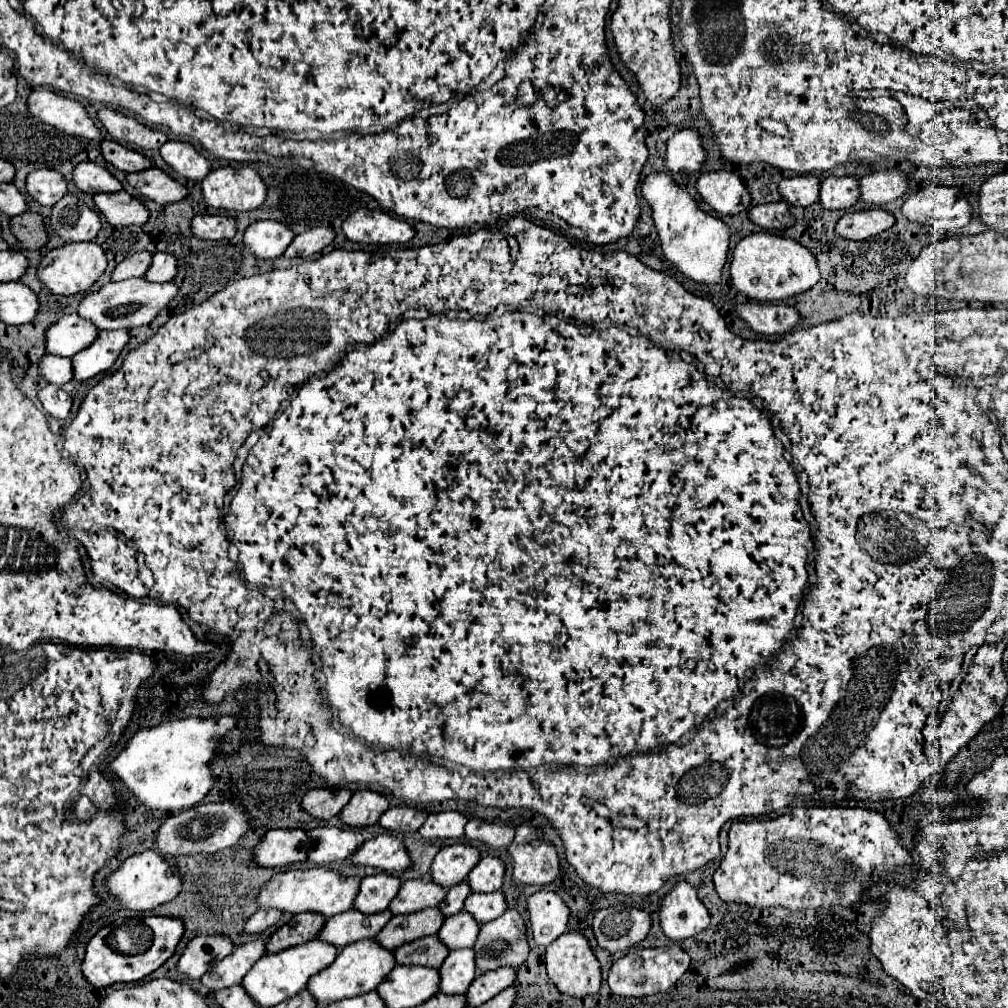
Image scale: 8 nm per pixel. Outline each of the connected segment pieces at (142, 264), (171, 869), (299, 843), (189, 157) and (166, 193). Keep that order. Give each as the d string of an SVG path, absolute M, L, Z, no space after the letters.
M148 251L130 255L120 265L116 265L116 269L112 273L112 281L124 281L124 279L132 279L132 277L144 277L148 267L150 267L150 263L152 263L152 253L148 253Z
M152 849L152 851L144 851L144 853L128 857L122 863L122 867L108 877L106 885L110 893L116 895L124 907L136 909L136 911L148 911L148 909L154 909L158 905L172 901L180 893L182 875L176 865L172 865L158 851Z
M304 829L268 831L254 851L254 861L262 867L280 867L306 859L310 837Z
M176 139L166 141L164 147L160 149L160 155L180 177L186 179L202 181L212 169L210 161L204 155L200 155L194 149L194 145L186 141L176 141Z
M158 167L130 173L128 183L134 185L138 193L142 193L144 197L148 197L160 205L178 203L184 197L188 197L188 187L184 187L182 183L178 183L176 179L172 179L168 173L164 173Z

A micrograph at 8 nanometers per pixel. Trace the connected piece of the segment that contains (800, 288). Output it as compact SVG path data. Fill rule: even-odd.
M752 233L744 237L734 249L730 273L734 287L742 295L756 301L782 301L808 291L820 281L820 271L814 255L798 241L778 237L772 233ZM770 295L786 295L786 297L770 297Z

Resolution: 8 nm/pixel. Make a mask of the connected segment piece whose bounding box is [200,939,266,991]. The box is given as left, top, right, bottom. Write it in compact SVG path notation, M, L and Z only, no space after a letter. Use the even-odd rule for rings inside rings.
M256 939L246 945L240 945L234 949L232 955L218 961L200 981L202 981L202 985L206 985L212 991L220 991L224 987L238 985L238 983L242 983L246 971L250 971L250 967L262 955L266 955L266 941L264 939Z

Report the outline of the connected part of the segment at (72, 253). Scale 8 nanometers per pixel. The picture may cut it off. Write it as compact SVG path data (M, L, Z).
M90 241L90 243L68 243L60 249L46 253L42 263L38 265L38 277L42 279L42 283L52 293L76 295L76 293L88 291L100 279L100 275L106 271L106 267L108 267L108 259L106 259L106 255L98 243L94 243L94 241Z

